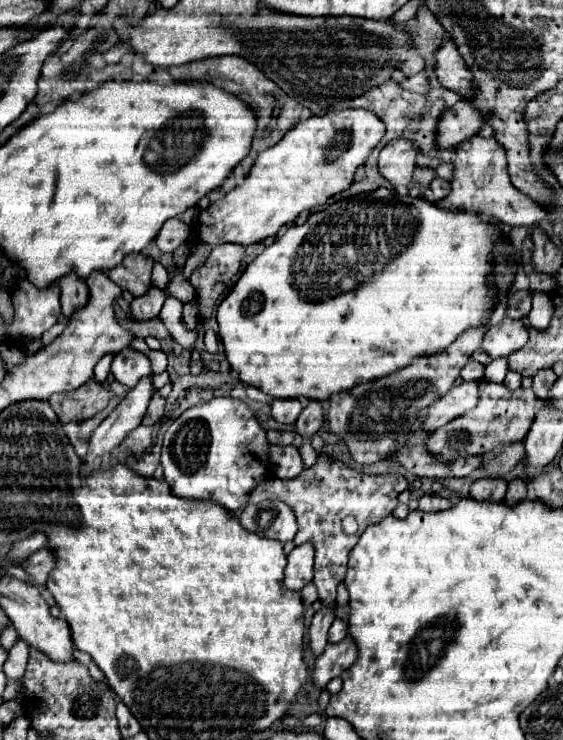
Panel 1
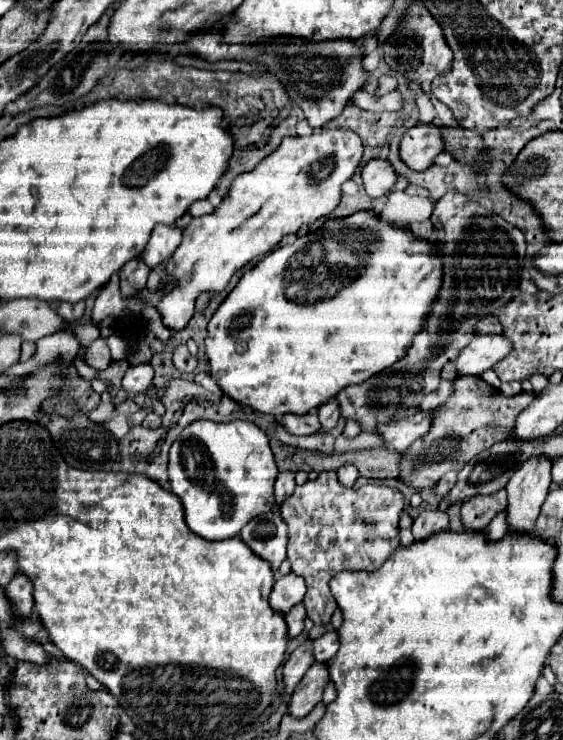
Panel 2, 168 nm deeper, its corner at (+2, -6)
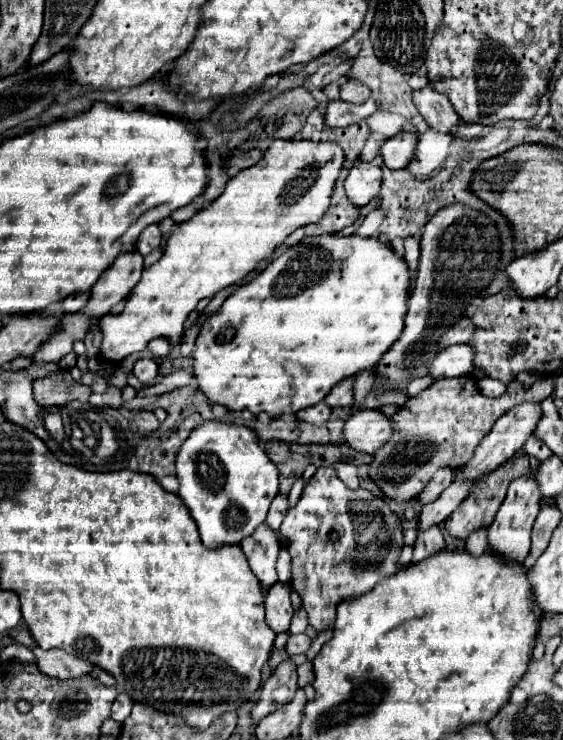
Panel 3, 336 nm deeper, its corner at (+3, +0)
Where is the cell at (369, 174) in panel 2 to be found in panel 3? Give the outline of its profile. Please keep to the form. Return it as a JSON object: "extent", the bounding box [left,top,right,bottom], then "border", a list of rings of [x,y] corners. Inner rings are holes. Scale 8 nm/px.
{"extent":[345,162,381,206],"border":[[[355,162],[349,176],[345,178],[345,194],[353,206],[369,204],[381,188],[381,168],[375,164]]]}

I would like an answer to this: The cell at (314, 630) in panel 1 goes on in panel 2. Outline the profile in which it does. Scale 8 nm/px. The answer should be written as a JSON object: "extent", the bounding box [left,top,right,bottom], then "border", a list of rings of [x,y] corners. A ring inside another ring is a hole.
{"extent":[284,638,314,694],"border":[[[306,638],[288,658],[288,662],[284,664],[284,684],[286,684],[286,692],[292,694],[294,686],[300,682],[300,678],[306,674],[306,670],[314,664],[314,654],[312,654],[312,638]]]}

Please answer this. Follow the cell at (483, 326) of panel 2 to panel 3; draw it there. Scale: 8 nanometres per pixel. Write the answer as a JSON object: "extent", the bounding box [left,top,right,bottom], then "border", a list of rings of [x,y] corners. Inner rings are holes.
{"extent":[439,318,475,348],"border":[[[461,318],[457,324],[453,324],[439,338],[439,348],[447,348],[447,346],[453,346],[453,344],[465,344],[473,334],[475,334],[475,326],[471,324],[471,320],[469,318]]]}

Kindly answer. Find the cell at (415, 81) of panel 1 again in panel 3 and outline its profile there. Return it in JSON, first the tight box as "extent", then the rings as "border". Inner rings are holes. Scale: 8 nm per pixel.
{"extent":[325,100,377,128],"border":[[[333,100],[325,110],[325,126],[345,128],[371,116],[375,110],[377,110],[377,104],[373,100],[367,100],[363,104],[347,104],[343,100]]]}

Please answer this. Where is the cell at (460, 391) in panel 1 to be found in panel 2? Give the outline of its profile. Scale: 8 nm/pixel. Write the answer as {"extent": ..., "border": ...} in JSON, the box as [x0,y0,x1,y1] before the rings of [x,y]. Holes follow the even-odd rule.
{"extent":[378,410,434,452],"border":[[[420,410],[406,420],[396,420],[390,424],[380,424],[378,434],[384,438],[384,446],[388,450],[402,452],[408,448],[416,438],[422,438],[432,428],[432,412],[434,410]]]}

